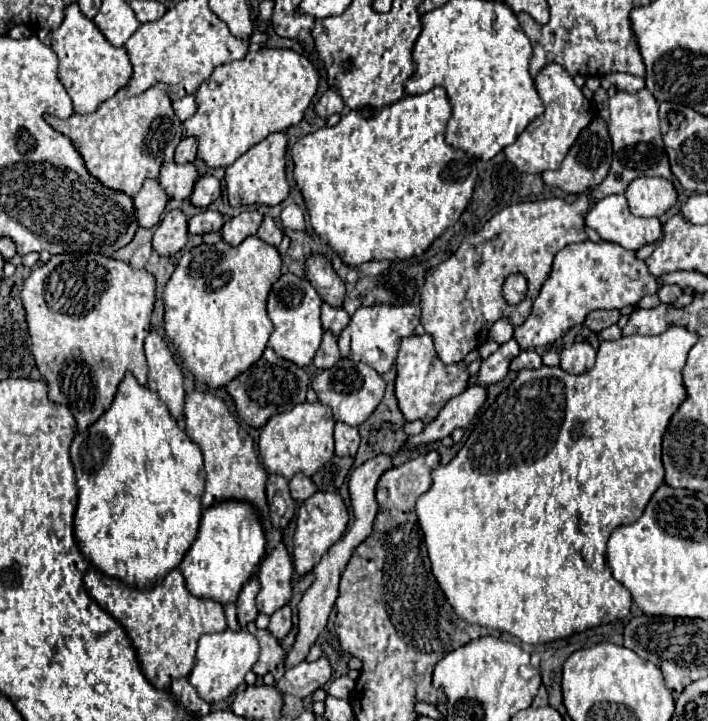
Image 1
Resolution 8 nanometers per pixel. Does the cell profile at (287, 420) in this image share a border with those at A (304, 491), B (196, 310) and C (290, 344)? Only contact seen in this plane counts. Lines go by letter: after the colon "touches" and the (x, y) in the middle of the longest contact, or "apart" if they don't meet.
A: touches (300, 472)
B: apart
C: apart

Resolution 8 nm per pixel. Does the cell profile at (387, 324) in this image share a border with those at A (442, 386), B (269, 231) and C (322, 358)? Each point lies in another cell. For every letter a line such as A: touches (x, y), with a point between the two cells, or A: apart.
A: touches (399, 347)
B: apart
C: touches (338, 347)

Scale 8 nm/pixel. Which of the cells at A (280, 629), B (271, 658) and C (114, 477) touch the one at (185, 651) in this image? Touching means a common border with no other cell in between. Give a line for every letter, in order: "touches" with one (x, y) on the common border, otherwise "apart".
A: apart
B: apart
C: touches (131, 585)

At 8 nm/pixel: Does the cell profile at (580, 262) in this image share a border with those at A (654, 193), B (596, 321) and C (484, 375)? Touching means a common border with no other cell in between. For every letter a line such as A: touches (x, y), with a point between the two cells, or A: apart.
A: apart
B: touches (598, 309)
C: touches (517, 343)

